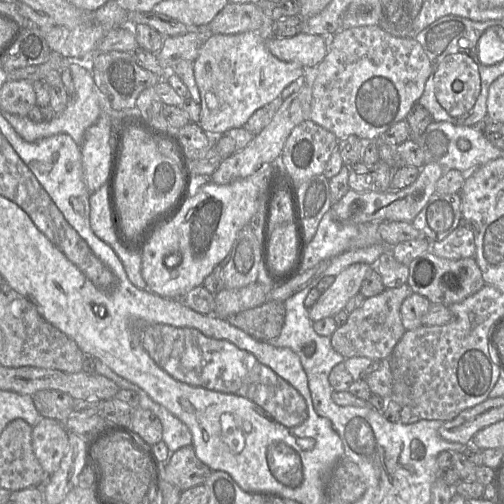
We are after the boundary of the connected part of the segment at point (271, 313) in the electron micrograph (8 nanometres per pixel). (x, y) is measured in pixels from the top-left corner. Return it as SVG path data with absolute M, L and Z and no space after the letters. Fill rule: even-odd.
M265 301L257 307L229 315L225 320L256 340L267 342L279 336L284 318L284 303Z

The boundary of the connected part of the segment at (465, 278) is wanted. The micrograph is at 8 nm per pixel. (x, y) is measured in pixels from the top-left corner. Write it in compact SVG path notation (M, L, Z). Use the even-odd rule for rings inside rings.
M427 251L412 260L408 264L408 270L407 285L413 293L426 297L431 304L443 304L448 307L451 304L460 303L485 285L481 270L474 257L450 260Z

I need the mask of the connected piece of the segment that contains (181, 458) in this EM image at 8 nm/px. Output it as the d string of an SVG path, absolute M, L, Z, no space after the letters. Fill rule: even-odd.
M192 445L172 453L165 469L160 469L160 478L185 491L203 485L212 470L195 454Z

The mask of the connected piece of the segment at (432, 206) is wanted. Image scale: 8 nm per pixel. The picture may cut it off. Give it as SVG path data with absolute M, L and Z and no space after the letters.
M459 193L433 194L423 209L411 222L414 228L423 232L431 243L445 239L454 229L462 224L461 198Z

